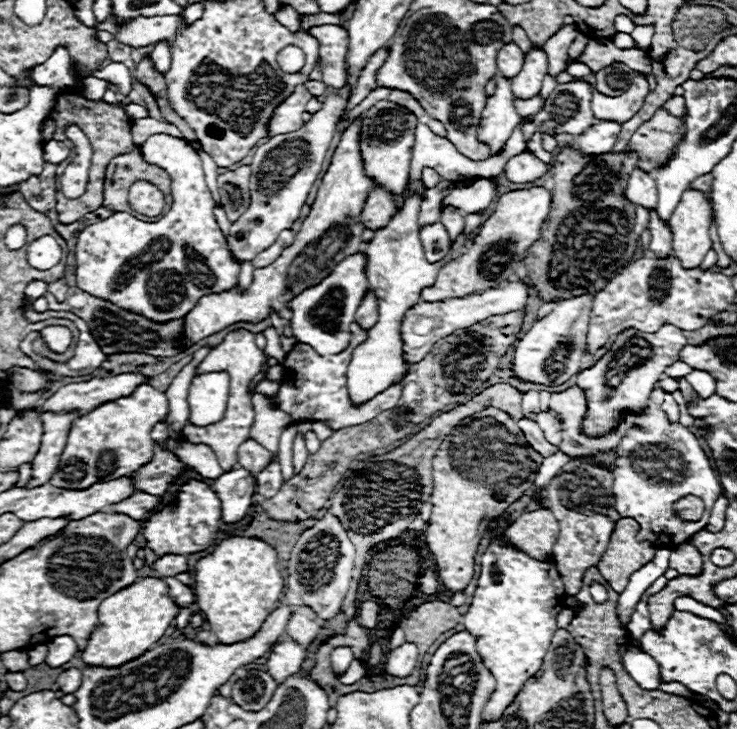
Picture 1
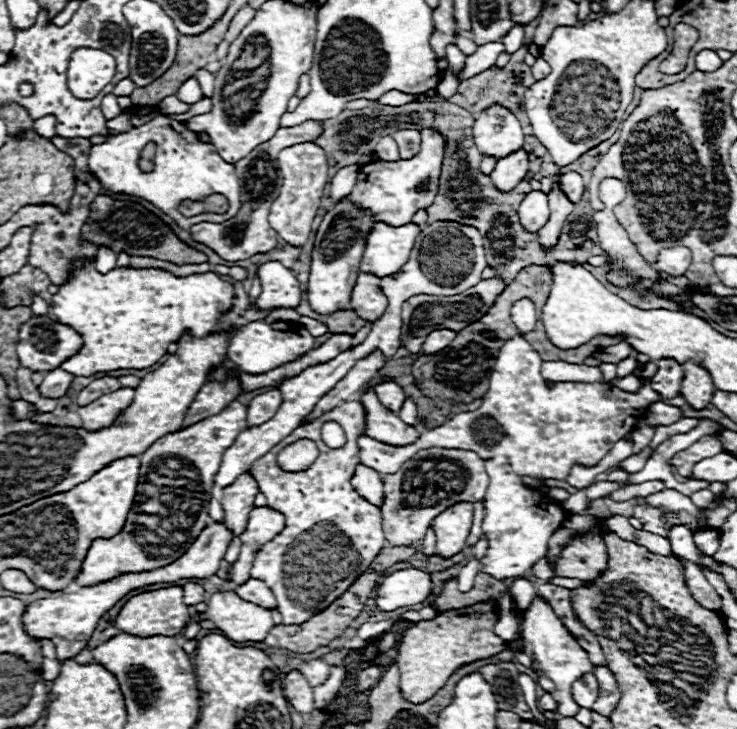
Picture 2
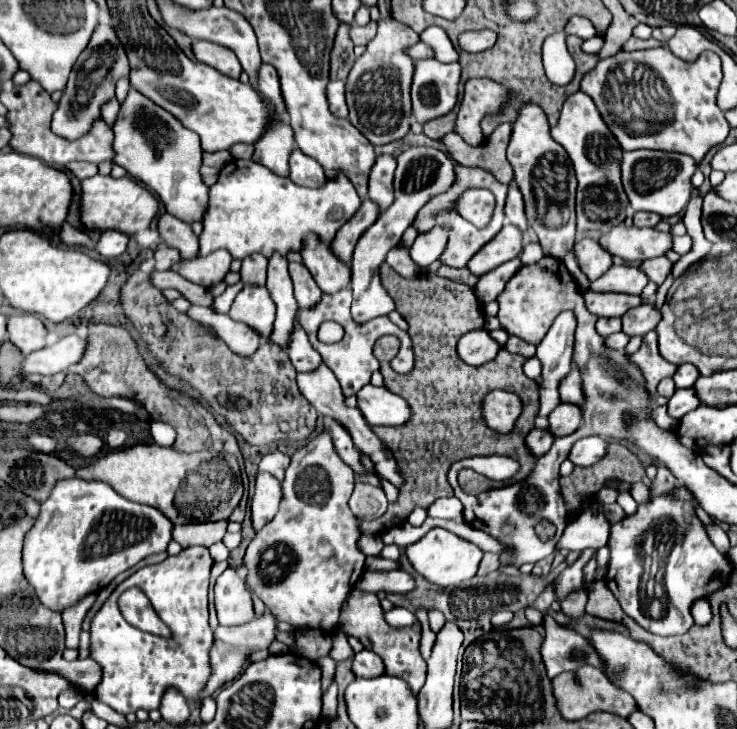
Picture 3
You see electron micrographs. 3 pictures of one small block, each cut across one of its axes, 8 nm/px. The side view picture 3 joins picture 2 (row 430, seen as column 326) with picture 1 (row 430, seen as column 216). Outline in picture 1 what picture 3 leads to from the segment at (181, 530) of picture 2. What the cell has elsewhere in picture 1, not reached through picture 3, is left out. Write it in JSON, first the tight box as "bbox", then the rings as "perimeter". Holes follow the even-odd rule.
{"bbox":[182,330,264,470],"perimeter":[[[236,330],[230,332],[222,344],[212,348],[212,352],[198,364],[196,374],[206,374],[206,372],[228,372],[230,376],[230,396],[228,396],[228,406],[224,412],[224,418],[212,426],[194,426],[190,420],[186,420],[182,428],[182,440],[192,442],[192,444],[206,444],[218,458],[222,470],[232,470],[238,466],[238,448],[242,442],[250,438],[250,426],[254,422],[254,406],[252,406],[252,392],[250,392],[250,382],[252,378],[260,372],[264,360],[264,352],[254,344],[254,334],[246,330]]]}

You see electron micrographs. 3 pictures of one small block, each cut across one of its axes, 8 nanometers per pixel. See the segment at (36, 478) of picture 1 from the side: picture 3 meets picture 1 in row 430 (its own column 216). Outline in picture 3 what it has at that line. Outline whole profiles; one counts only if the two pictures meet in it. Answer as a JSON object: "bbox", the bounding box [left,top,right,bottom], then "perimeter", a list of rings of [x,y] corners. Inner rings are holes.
{"bbox":[192,40,242,78],"perimeter":[[[198,40],[192,44],[192,52],[198,62],[208,64],[208,66],[220,70],[222,74],[228,74],[230,78],[238,78],[242,72],[242,66],[240,66],[236,54],[232,54],[230,48],[224,48],[220,44]]]}

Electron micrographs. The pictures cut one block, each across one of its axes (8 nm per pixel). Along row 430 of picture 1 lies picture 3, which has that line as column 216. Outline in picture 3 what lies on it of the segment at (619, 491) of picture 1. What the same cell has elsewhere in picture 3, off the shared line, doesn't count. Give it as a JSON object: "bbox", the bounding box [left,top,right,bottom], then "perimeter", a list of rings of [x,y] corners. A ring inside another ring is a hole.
{"bbox":[200,610,278,702],"perimeter":[[[266,610],[262,616],[256,616],[254,620],[246,622],[246,624],[240,624],[240,626],[218,626],[218,628],[214,630],[214,646],[212,646],[212,650],[210,650],[212,674],[210,674],[206,686],[204,686],[202,694],[200,694],[200,702],[202,702],[204,698],[212,696],[220,686],[232,684],[232,682],[242,674],[242,670],[244,670],[242,666],[244,666],[246,658],[248,658],[252,652],[260,650],[260,648],[268,648],[268,646],[274,642],[276,632],[278,632],[278,628],[276,628],[276,616],[274,616],[270,610]]]}

